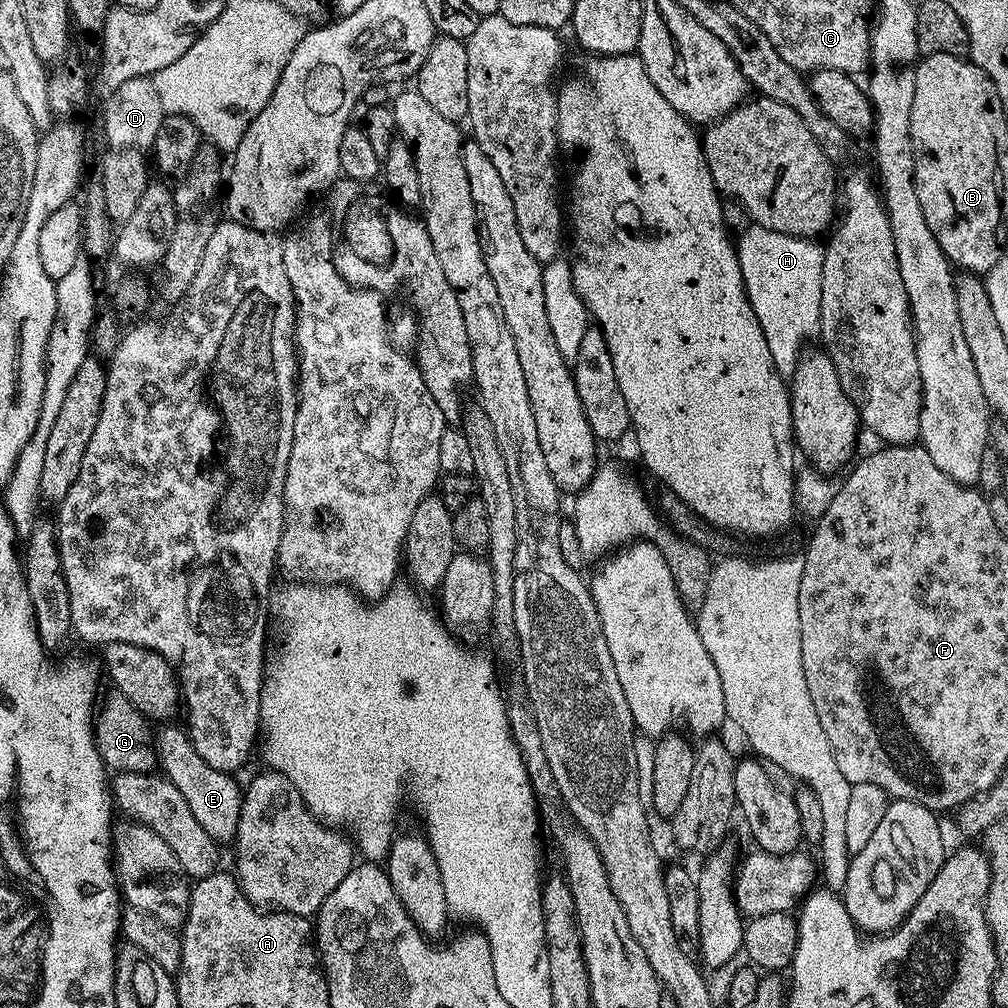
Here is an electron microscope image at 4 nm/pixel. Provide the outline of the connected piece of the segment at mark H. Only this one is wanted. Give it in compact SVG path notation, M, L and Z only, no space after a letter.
M752 224L744 232L739 233L735 241L738 266L742 270L742 282L748 295L750 306L754 310L754 318L758 318L758 326L762 326L762 334L766 334L766 346L770 346L770 358L774 358L774 366L780 375L791 377L796 369L804 343L812 331L820 328L820 307L822 306L822 262L824 248L815 239L803 236L787 236L764 228L761 224Z

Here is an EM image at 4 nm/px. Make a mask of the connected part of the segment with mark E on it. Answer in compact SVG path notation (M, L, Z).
M172 722L165 723L154 732L159 771L165 780L169 780L175 786L178 794L186 798L190 814L198 818L198 826L202 826L202 830L206 830L206 834L210 834L210 838L215 840L217 845L231 845L236 839L240 821L241 785L236 785L229 773L211 768L198 754L198 750L194 750L187 731L183 727L175 728L174 725Z

